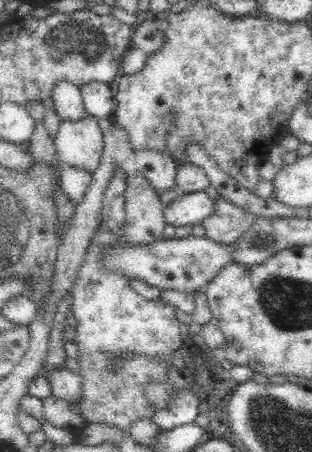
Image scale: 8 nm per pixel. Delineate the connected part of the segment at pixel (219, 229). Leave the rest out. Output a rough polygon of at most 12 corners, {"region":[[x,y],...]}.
{"region":[[223,196],[201,223],[204,236],[234,243],[258,218]]}

